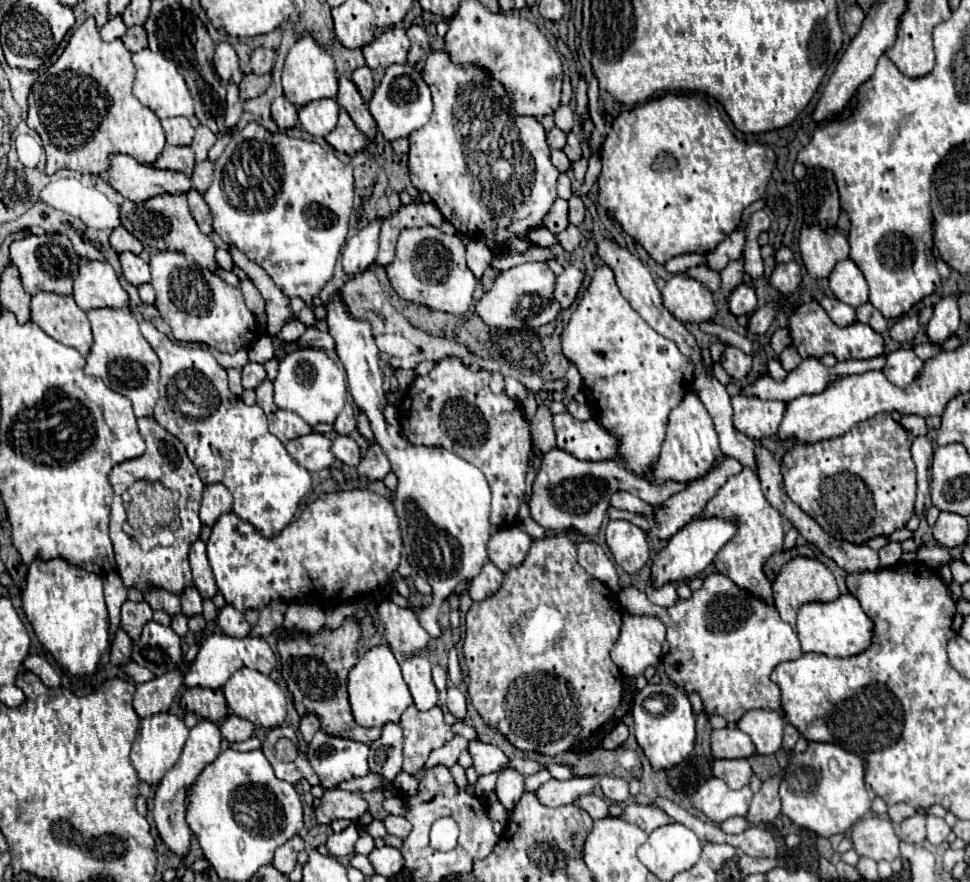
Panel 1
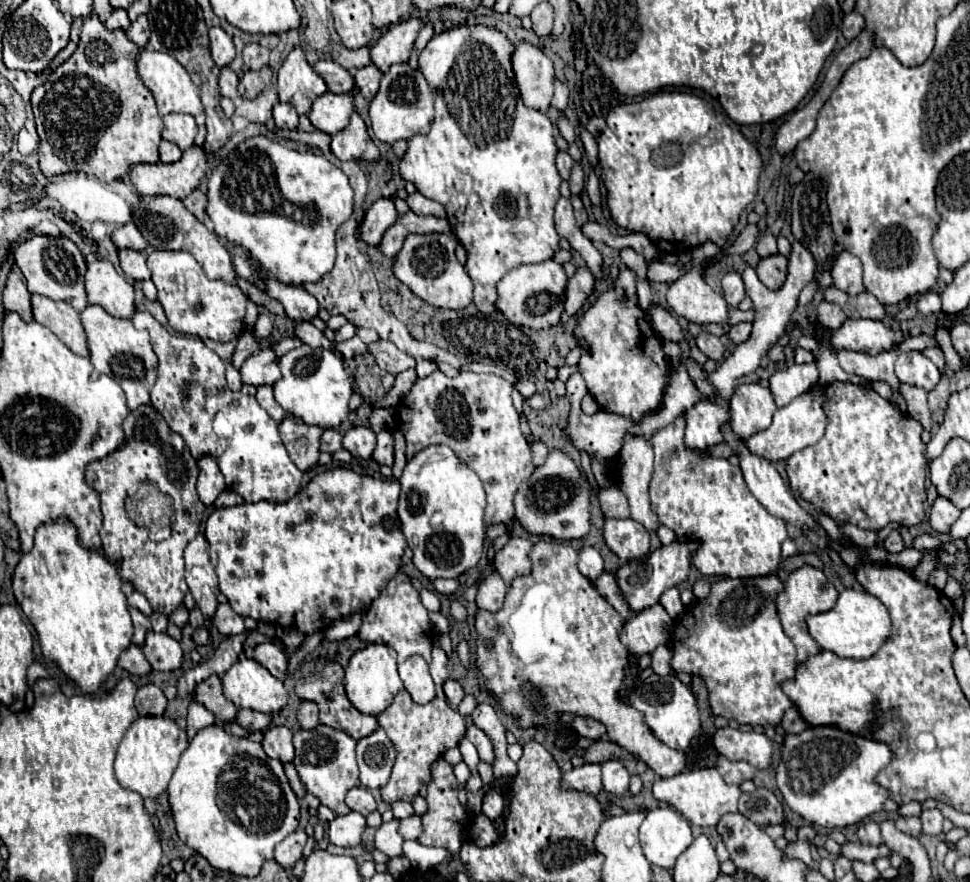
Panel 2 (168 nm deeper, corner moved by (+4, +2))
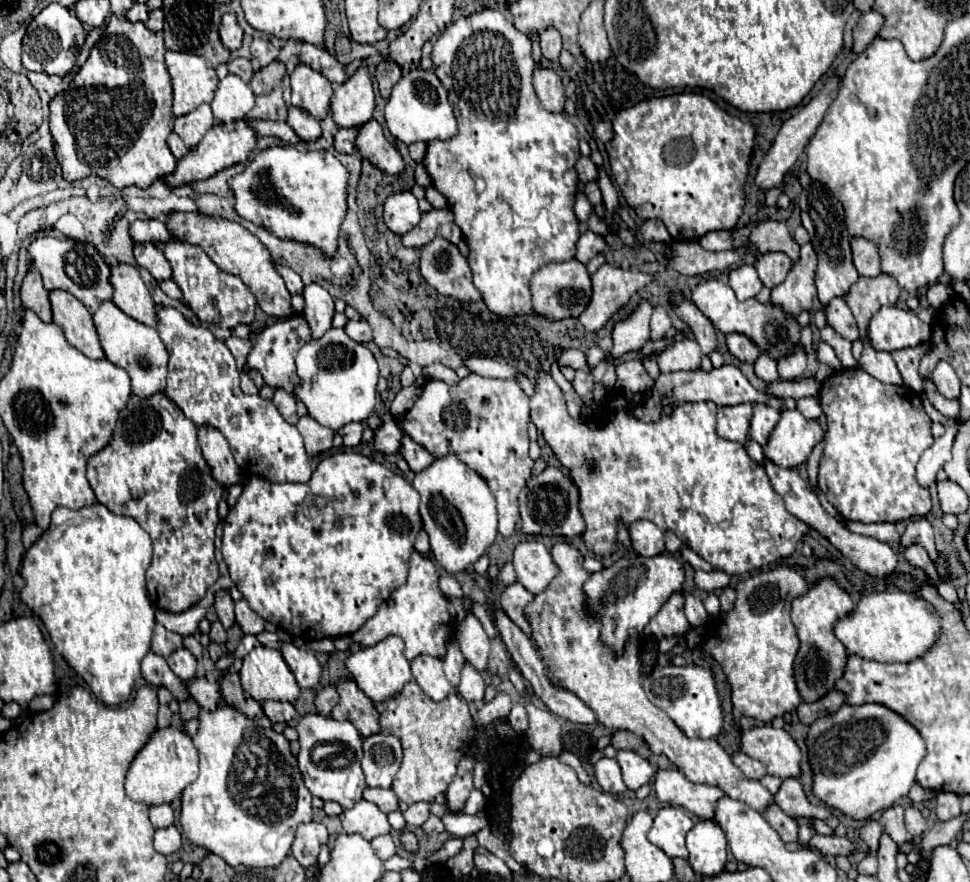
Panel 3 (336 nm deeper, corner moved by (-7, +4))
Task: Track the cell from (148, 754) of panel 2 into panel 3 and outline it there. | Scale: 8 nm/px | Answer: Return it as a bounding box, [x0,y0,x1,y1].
[126,727,198,805]

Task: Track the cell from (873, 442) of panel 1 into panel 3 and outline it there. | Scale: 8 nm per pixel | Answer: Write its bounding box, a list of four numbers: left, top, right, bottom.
[818,369,934,523]

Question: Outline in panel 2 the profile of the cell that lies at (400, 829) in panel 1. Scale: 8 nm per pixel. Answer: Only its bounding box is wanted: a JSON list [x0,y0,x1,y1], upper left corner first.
[399,815,421,839]

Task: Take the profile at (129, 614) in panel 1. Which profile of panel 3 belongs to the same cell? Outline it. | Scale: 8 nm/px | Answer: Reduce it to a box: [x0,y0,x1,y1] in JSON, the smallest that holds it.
[152,623,184,659]

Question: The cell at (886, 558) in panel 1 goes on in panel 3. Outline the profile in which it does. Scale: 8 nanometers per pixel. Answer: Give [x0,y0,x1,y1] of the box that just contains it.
[900,517,939,563]

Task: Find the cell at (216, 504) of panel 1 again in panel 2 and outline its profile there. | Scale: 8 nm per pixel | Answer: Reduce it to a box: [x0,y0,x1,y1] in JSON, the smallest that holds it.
[197,457,225,507]

